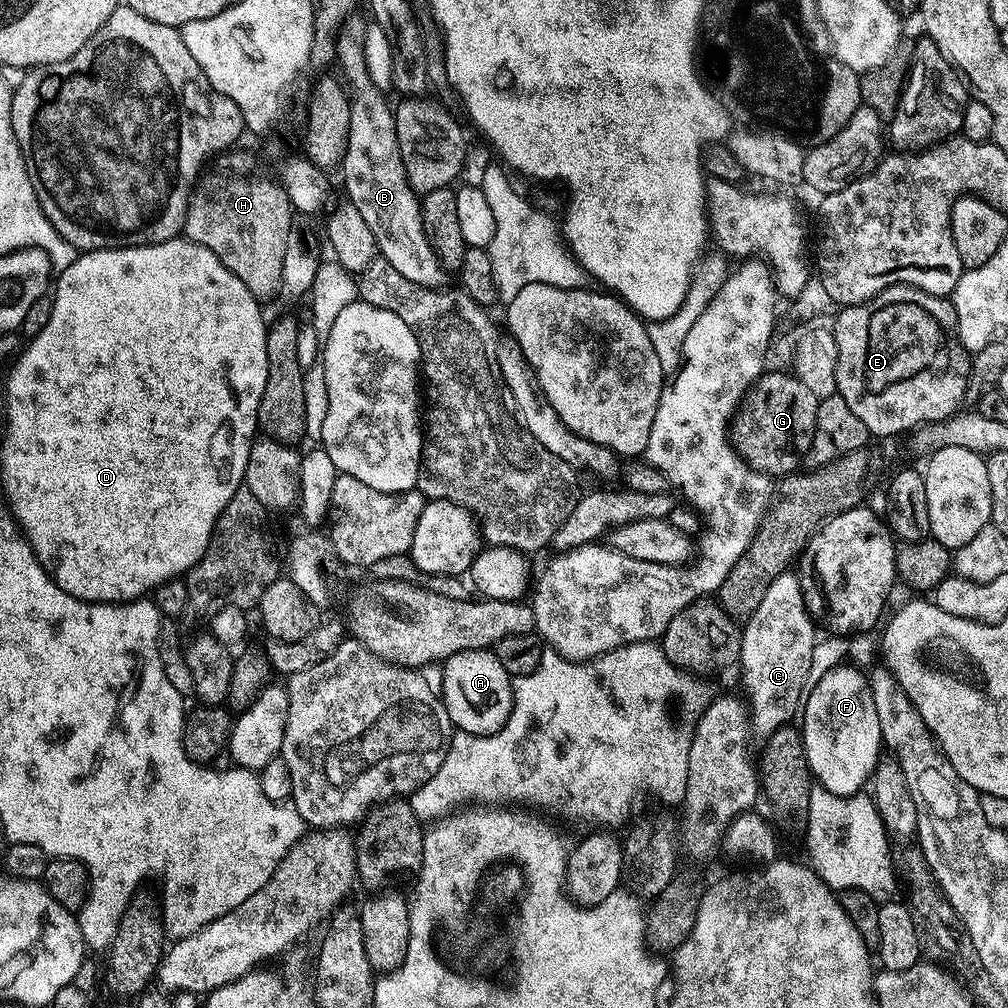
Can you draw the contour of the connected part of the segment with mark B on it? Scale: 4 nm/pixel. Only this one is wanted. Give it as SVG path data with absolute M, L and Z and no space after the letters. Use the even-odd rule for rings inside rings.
M353 14L344 21L336 39L336 60L344 71L343 79L352 80L349 144L342 163L344 188L352 199L349 200L351 207L356 208L366 221L366 226L370 226L379 255L390 262L390 266L394 266L398 274L402 274L404 260L412 256L412 248L404 248L404 240L420 240L420 236L408 236L408 232L423 230L424 218L420 215L417 189L406 178L402 166L393 105L388 105L387 98L368 77L368 56L364 53L364 39L368 36L368 28L358 16ZM404 252L408 252L408 256L404 256Z

